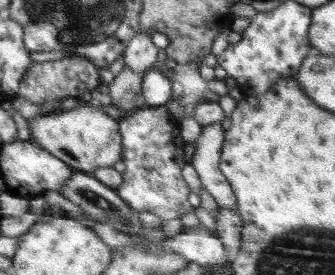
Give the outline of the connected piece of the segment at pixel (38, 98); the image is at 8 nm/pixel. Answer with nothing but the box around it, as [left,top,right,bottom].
[18,54,100,104]

